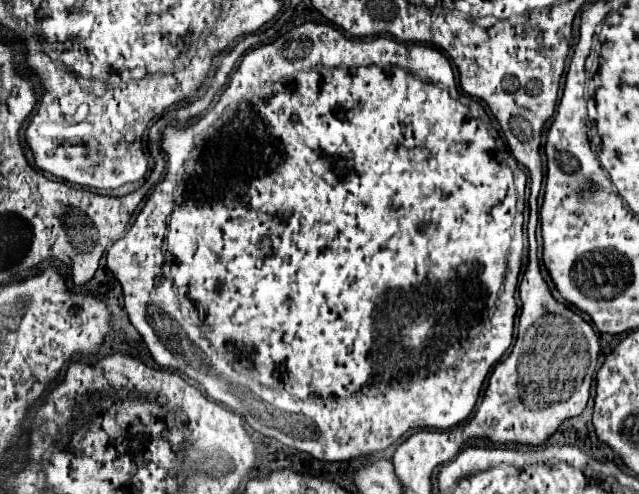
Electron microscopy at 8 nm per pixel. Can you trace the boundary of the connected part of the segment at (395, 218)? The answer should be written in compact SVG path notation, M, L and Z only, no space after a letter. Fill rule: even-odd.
M306 22L306 24L298 26L298 28L292 28L290 32L282 34L276 42L250 50L242 58L238 70L232 72L230 82L228 82L226 90L222 92L222 96L220 96L220 100L216 102L214 108L210 108L206 114L202 114L200 120L194 126L190 126L190 128L180 128L180 130L168 128L164 132L162 148L164 148L166 154L170 154L170 152L174 154L174 166L176 168L174 168L172 174L170 174L170 170L166 172L166 178L156 186L156 190L152 192L152 196L144 204L142 212L136 216L132 228L126 232L124 238L120 238L108 250L106 260L108 260L108 268L112 270L112 274L122 284L124 300L126 300L126 312L130 316L130 322L140 332L140 336L142 336L146 348L150 350L152 358L156 360L156 364L162 366L162 368L166 368L166 370L176 370L186 384L194 386L194 388L200 390L205 396L208 394L210 398L207 398L211 402L216 402L216 404L224 406L226 410L232 410L232 412L242 416L246 434L253 441L256 455L255 468L246 474L244 478L255 478L259 475L260 468L273 468L273 460L272 464L270 464L270 456L266 454L270 444L266 444L266 442L276 442L276 444L272 444L276 450L278 450L278 445L282 444L289 448L308 452L308 454L312 454L318 460L346 462L346 460L352 460L352 458L362 458L362 456L384 452L392 444L401 443L403 439L412 434L412 431L422 428L446 430L446 428L452 428L452 426L464 422L470 416L470 412L472 412L472 408L474 408L474 404L478 400L478 392L482 388L482 382L484 382L488 370L500 360L500 356L512 344L512 330L514 330L515 317L518 311L514 294L519 284L518 276L521 272L524 251L523 211L525 208L525 186L528 177L520 169L517 161L514 158L510 158L510 155L508 155L507 161L498 160L498 156L496 156L496 144L494 144L492 136L496 139L498 145L504 145L500 140L498 132L492 127L490 118L484 112L484 108L478 102L474 102L468 96L464 96L462 92L458 92L456 82L454 82L452 66L446 60L446 56L440 54L436 48L417 42L398 42L398 40L392 40L392 38L386 38L386 36L378 36L374 40L370 40L370 38L366 38L366 40L364 38L348 38L340 30L336 30L334 26L316 24L316 22ZM292 382L302 384L302 388L292 388ZM306 384L310 386L310 390L314 390L314 392L318 390L320 398L316 398L316 394L304 398ZM374 386L376 386L376 392L382 392L382 398L376 398L376 400L352 400L358 392L364 392L366 388L374 388Z

